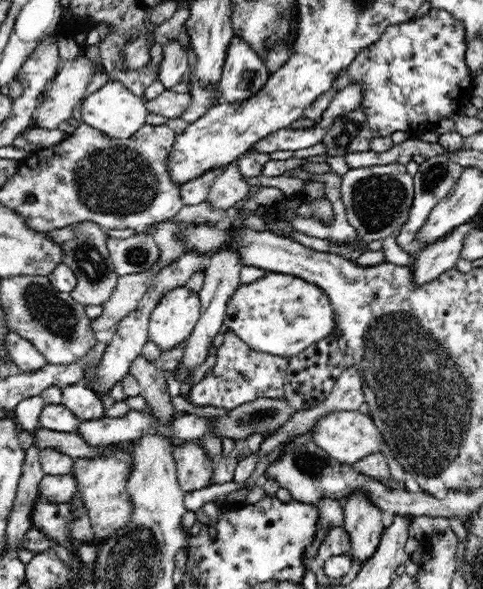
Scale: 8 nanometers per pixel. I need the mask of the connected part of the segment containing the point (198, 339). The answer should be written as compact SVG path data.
M221 247L219 252L209 254L207 259L208 266L206 267L207 272L205 272L203 287L198 292L202 312L193 334L186 340L185 352L183 352L181 362L179 362L179 366L175 370L175 376L180 383L189 376L189 370L195 370L209 356L212 340L219 332L223 332L223 330L219 329L224 324L227 303L240 286L240 271L244 265L242 258L233 247Z

